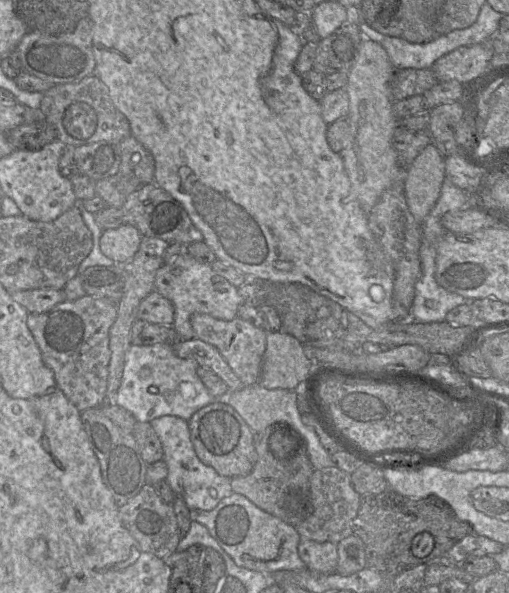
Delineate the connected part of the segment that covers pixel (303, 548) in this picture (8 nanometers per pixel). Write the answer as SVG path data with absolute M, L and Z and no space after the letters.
M301 539L298 554L307 568L321 573L336 571L338 562L337 543Z

